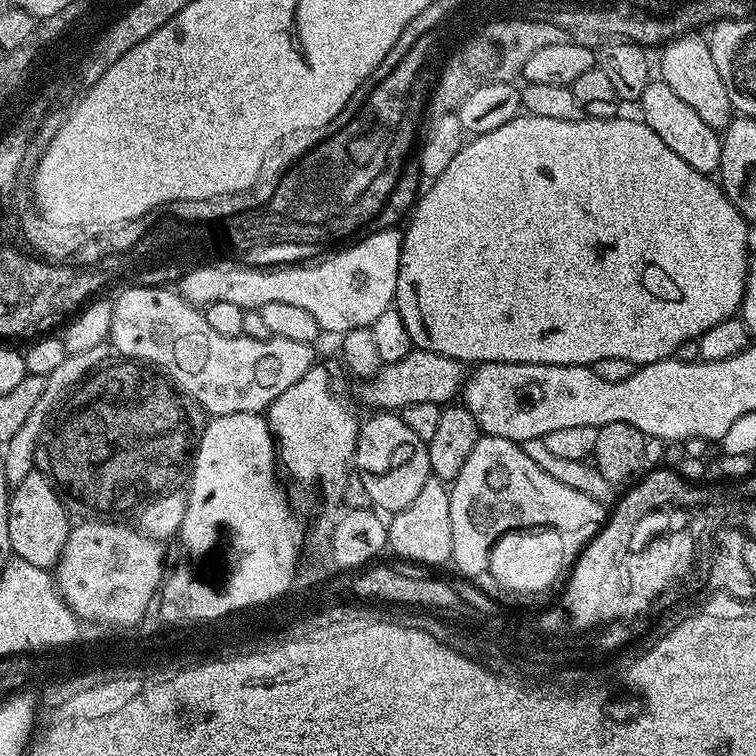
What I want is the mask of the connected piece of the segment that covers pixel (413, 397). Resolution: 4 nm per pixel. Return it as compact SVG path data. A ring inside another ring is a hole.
M413 347L402 362L385 364L375 376L365 379L364 400L372 410L399 410L414 406L414 402L434 402L444 406L461 395L466 379L466 365L462 360L455 360L433 352L431 348Z

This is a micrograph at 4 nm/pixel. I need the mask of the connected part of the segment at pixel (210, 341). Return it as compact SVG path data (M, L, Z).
M129 285L111 305L108 340L115 353L117 350L125 359L150 362L153 367L162 368L173 387L195 400L210 416L263 413L316 360L311 345L288 338L274 336L260 340L243 334L220 334L211 329L195 305L166 286Z

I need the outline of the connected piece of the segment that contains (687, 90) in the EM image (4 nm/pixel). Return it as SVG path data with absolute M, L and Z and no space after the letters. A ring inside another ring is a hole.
M685 34L676 37L675 40L669 40L663 45L660 56L660 72L659 79L666 82L666 86L670 86L670 90L674 90L674 94L678 94L678 98L682 98L682 102L687 102L706 122L706 126L717 130L723 130L728 127L728 123L734 118L734 109L730 102L730 94L726 94L726 86L722 83L722 77L718 75L718 66L714 66L714 54L710 54L707 39L700 34Z

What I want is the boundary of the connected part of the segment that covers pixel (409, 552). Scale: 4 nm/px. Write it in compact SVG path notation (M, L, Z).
M431 476L424 488L408 507L395 513L387 523L388 545L400 557L422 564L449 563L452 557L449 489L447 485Z

